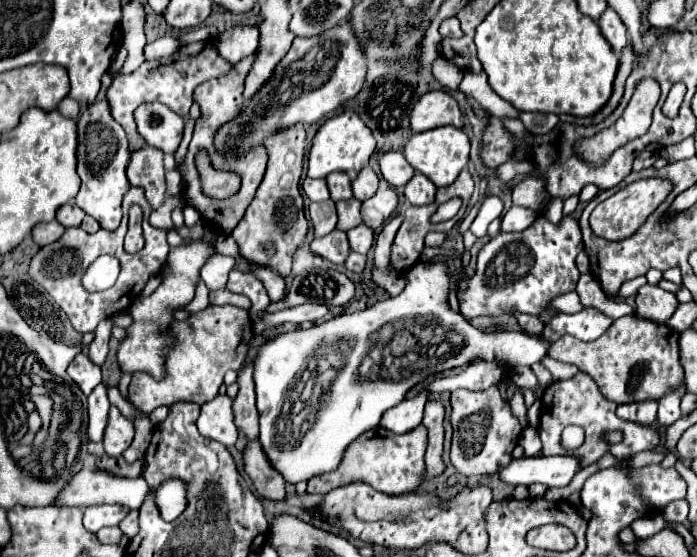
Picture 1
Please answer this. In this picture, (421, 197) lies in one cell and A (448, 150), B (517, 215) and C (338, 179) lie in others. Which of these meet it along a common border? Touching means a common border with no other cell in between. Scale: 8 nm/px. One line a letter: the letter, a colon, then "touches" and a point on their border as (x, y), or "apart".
A: touches (427, 177)
B: apart
C: apart

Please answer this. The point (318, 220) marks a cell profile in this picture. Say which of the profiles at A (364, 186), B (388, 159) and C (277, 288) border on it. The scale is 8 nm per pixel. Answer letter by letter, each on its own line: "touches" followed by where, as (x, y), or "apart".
A: apart
B: apart
C: apart

